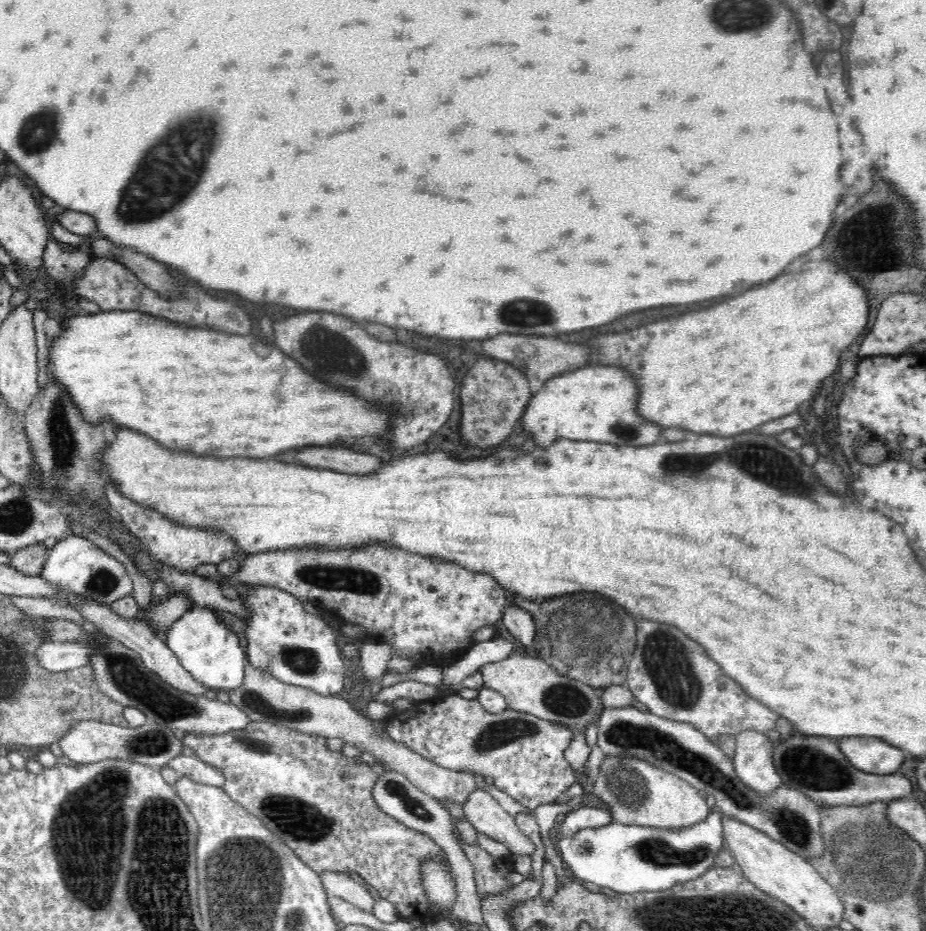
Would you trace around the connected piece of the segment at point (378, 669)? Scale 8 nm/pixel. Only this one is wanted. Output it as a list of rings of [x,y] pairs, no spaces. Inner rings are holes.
[[[372,640],[363,641],[363,646],[360,650],[360,664],[362,674],[371,685],[372,692],[382,690],[378,680],[386,674],[388,671],[387,662],[394,656],[395,650],[389,644]]]

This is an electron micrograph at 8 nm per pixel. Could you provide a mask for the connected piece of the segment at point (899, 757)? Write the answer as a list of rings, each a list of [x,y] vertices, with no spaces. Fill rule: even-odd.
[[[842,738],[838,746],[856,768],[871,774],[894,774],[906,758],[900,748],[876,738]]]

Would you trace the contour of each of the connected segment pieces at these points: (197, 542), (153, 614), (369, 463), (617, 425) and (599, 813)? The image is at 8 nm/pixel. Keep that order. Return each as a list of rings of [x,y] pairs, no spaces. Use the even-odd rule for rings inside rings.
[[[108,484],[106,488],[107,502],[112,511],[119,514],[119,518],[125,528],[131,532],[133,536],[141,539],[143,546],[155,556],[160,563],[168,565],[182,573],[194,573],[196,569],[203,564],[218,565],[228,558],[234,558],[234,554],[238,551],[237,544],[224,534],[220,532],[214,534],[210,528],[202,530],[202,528],[184,528],[184,526],[176,526],[168,520],[167,516],[160,514],[157,510],[144,507],[140,508],[139,504],[124,498],[112,484]]]
[[[174,593],[171,598],[161,602],[143,612],[141,619],[151,628],[154,634],[165,638],[166,632],[172,624],[188,611],[191,611],[195,602],[185,593]]]
[[[306,448],[296,452],[294,456],[300,464],[314,466],[314,468],[330,468],[336,472],[350,472],[350,474],[370,474],[380,468],[376,456],[358,454],[344,448]]]
[[[591,363],[548,379],[542,388],[531,396],[520,420],[526,429],[526,435],[531,436],[536,446],[542,446],[542,448],[554,444],[558,439],[596,441],[597,443],[616,444],[616,446],[654,444],[660,438],[663,428],[638,415],[636,411],[638,398],[640,398],[638,384],[628,370]]]
[[[582,806],[566,814],[564,821],[559,824],[561,826],[558,838],[569,838],[580,830],[601,828],[601,826],[612,824],[612,822],[614,822],[614,819],[612,819],[612,814],[608,810]]]

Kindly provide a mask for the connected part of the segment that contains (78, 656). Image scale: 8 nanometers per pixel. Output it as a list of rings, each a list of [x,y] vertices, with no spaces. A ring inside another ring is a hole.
[[[84,639],[67,643],[56,641],[42,644],[36,652],[36,657],[44,669],[64,672],[86,667],[94,652],[96,652],[96,645]]]

